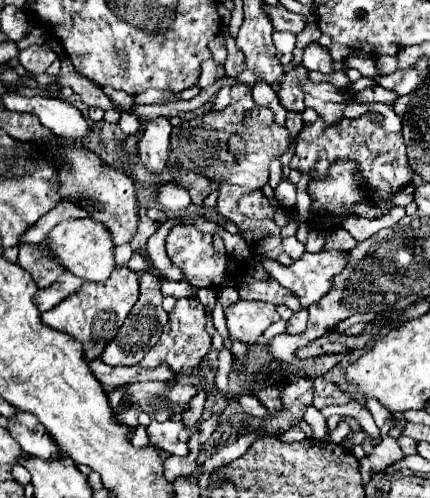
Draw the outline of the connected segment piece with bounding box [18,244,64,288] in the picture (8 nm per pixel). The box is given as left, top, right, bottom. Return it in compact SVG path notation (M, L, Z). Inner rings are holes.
M36 244L20 246L18 264L32 276L32 280L36 282L38 288L48 288L64 272L64 268L60 268L60 264L56 264L54 260L48 260L44 256L44 252L40 252L40 248L36 248Z

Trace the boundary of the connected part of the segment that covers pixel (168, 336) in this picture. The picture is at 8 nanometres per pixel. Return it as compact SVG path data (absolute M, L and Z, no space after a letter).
M196 296L180 298L172 308L172 312L168 314L168 322L162 328L160 340L154 344L154 348L150 348L150 352L142 358L140 364L146 368L156 368L158 364L166 362L176 374L192 372L194 368L198 368L202 358L210 352L210 346L212 346L212 340L204 330L204 306Z

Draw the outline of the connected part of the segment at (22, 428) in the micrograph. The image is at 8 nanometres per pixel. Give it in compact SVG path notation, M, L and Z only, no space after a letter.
M18 410L16 416L8 418L6 430L26 454L32 454L44 460L60 456L60 448L56 446L56 442L44 432L42 424L30 412Z

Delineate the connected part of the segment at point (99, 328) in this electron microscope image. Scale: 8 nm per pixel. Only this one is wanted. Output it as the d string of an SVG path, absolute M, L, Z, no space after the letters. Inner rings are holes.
M114 268L110 278L106 282L98 284L84 284L74 296L68 296L68 300L62 300L56 304L56 308L50 308L42 314L42 322L50 328L56 328L60 332L70 334L74 340L84 344L84 358L90 362L102 354L106 344L116 336L118 328L130 314L132 306L138 300L138 280L140 274L126 268Z

